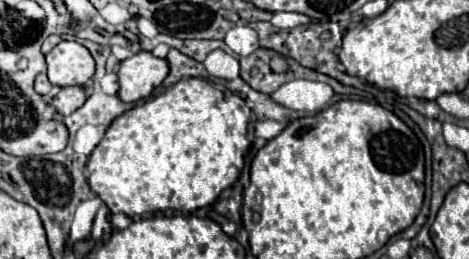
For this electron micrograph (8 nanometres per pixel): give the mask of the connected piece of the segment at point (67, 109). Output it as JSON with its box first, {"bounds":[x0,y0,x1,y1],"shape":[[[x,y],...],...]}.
{"bounds":[52,87,86,115],"shape":[[[64,87],[64,89],[60,89],[58,95],[52,97],[52,107],[62,115],[70,115],[78,107],[82,107],[84,101],[86,101],[84,87]]]}

